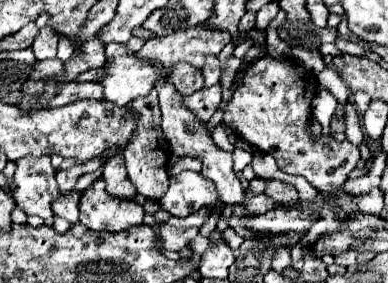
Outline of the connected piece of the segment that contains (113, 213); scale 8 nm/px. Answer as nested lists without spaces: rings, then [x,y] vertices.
[[[95,179],[81,195],[79,223],[93,231],[119,233],[131,225],[141,225],[143,209],[135,201],[123,201],[111,197],[105,191],[105,181]]]

